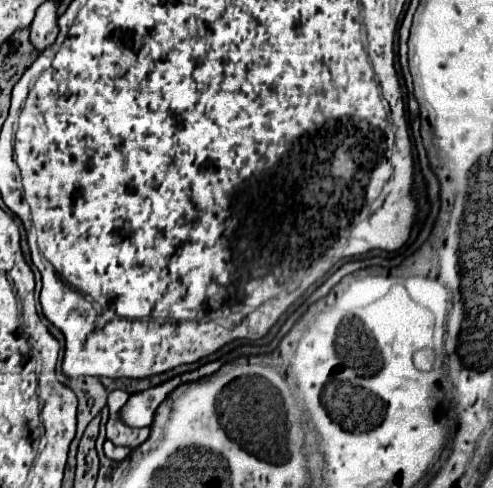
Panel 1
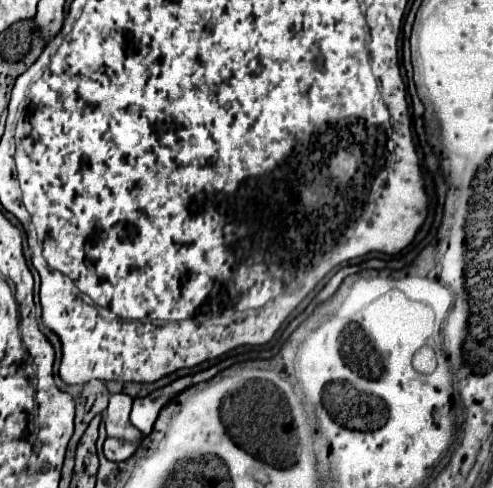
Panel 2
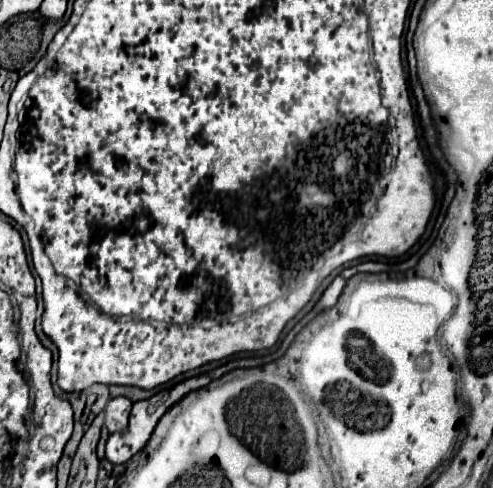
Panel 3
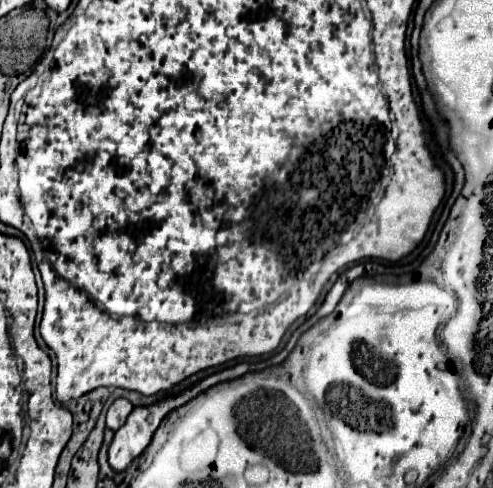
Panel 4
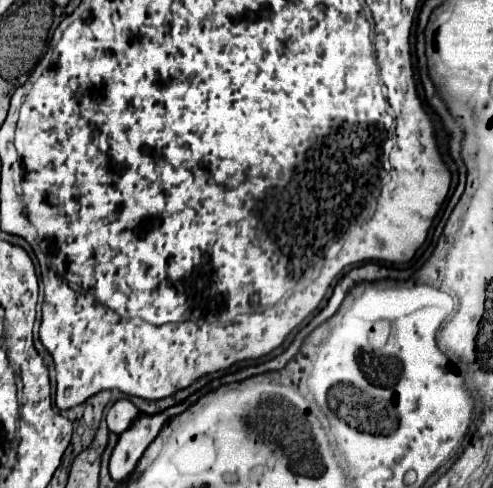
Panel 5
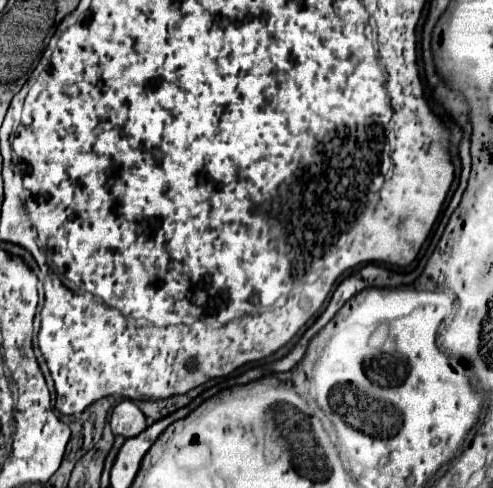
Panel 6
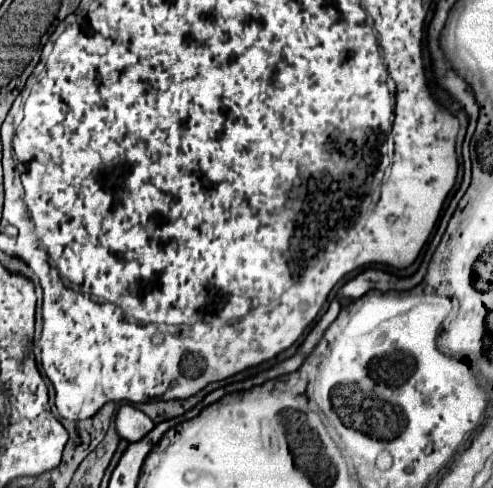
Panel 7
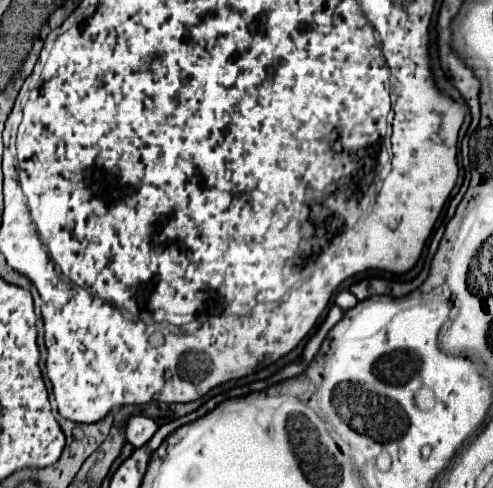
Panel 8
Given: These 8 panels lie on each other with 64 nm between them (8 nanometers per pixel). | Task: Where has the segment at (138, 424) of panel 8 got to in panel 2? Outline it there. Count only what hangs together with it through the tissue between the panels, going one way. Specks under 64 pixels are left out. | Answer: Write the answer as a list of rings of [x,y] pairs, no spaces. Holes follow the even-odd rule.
[[[112,394],[110,404],[104,414],[104,424],[108,436],[122,438],[122,440],[140,440],[140,432],[132,428],[128,414],[132,408],[132,398],[126,394]]]

